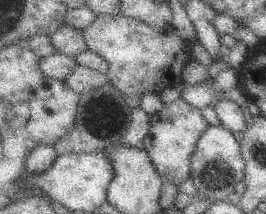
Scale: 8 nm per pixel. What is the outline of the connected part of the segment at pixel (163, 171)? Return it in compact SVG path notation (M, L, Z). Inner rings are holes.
M181 98L173 103L166 103L165 107L153 116L153 127L146 137L144 147L152 155L164 182L172 182L178 187L186 180L192 179L193 156L197 153L199 140L210 127L210 122L204 118L201 108L192 106Z

